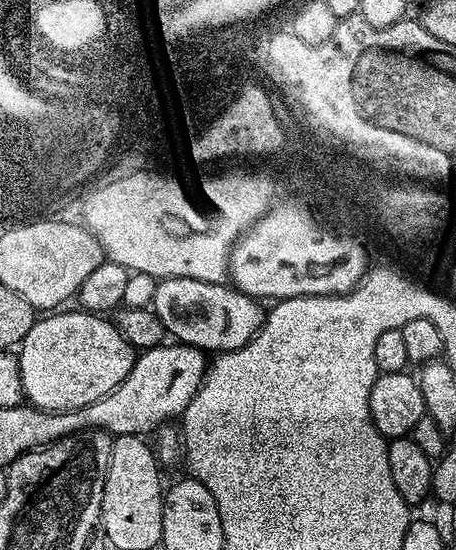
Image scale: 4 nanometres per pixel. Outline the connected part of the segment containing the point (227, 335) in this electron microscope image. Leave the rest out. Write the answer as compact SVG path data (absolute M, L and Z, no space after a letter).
M163 278L155 285L152 309L163 331L183 346L197 346L203 352L225 352L244 348L258 335L264 321L263 303L250 298L233 285L191 278Z

